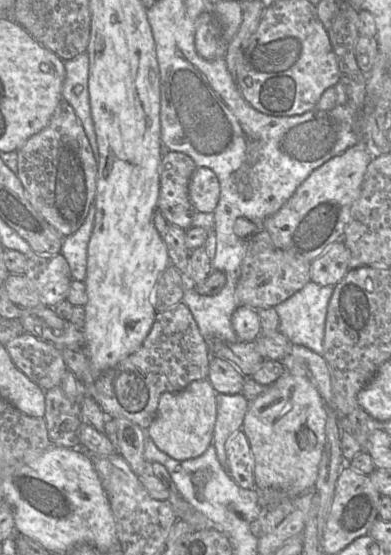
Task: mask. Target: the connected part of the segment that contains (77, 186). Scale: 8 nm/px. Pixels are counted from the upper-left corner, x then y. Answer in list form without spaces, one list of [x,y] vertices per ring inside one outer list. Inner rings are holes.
[[[62,98],[48,125],[17,150],[18,172],[34,209],[63,237],[75,233],[94,203],[98,164],[73,107]]]

